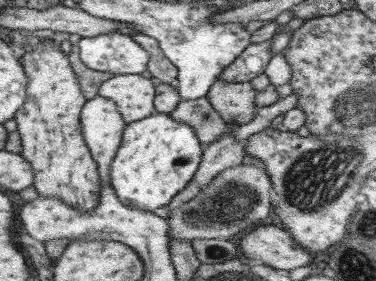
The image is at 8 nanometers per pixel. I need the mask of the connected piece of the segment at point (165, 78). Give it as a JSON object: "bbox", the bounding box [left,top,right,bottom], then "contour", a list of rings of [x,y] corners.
{"bbox":[129,34,177,83],"contour":[[[143,34],[129,36],[147,51],[149,57],[146,70],[149,71],[149,75],[163,83],[173,83],[177,73],[176,67],[163,55],[163,52],[159,49],[159,43],[156,43],[151,36],[147,37],[147,35]]]}

